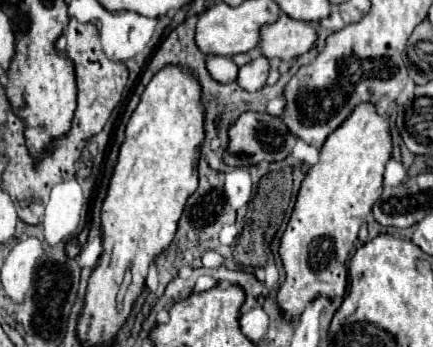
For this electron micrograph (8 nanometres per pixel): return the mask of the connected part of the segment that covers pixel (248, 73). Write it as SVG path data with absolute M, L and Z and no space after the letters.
M255 56L249 64L239 68L237 82L247 92L257 92L257 90L261 90L265 86L267 74L269 74L269 60L261 58L261 56Z

